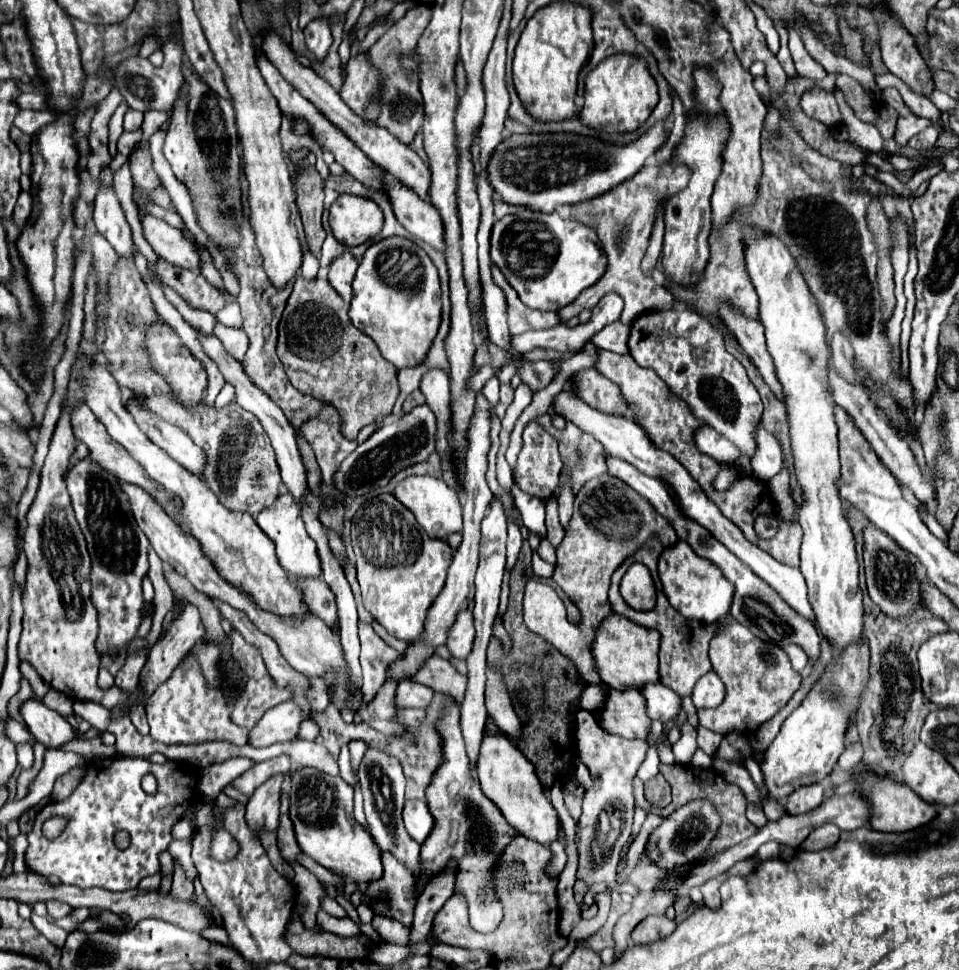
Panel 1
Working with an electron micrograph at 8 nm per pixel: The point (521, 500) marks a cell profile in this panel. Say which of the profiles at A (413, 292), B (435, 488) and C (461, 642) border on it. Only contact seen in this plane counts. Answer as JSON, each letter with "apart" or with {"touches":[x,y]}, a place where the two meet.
{"A":"apart","B":"apart","C":"apart"}

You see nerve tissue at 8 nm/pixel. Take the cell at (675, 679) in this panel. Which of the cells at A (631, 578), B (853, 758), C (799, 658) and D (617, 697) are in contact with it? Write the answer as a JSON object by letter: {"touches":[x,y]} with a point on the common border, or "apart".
{"A":{"touches":[653,583]},"B":"apart","C":"apart","D":"apart"}

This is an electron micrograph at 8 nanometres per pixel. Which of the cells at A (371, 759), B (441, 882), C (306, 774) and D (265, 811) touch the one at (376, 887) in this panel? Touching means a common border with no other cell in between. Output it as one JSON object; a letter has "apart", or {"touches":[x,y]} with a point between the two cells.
{"A":{"touches":[400,862]},"B":{"touches":[414,911]},"C":{"touches":[381,872]},"D":"apart"}

